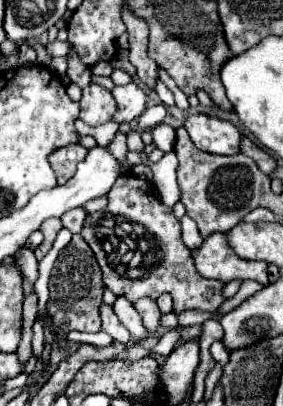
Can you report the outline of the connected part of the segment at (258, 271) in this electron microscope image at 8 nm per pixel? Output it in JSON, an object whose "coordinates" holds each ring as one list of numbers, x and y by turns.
{"coordinates":[[211,234,203,240,203,246,195,252,195,266,201,276,219,280,223,284,231,280,257,280,259,284,267,286,267,264,265,262,251,262,239,258,225,234]]}

